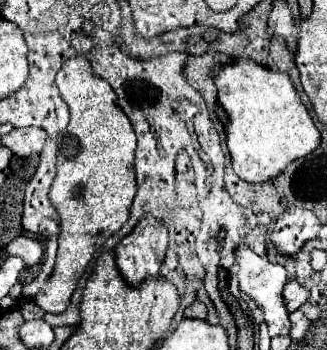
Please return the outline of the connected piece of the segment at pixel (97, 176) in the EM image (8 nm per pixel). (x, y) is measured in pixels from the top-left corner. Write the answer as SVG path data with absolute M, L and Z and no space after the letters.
M81 55L71 57L61 65L55 83L69 105L71 121L57 137L57 177L49 193L61 221L57 263L43 293L37 293L35 297L35 303L47 313L63 313L67 309L77 279L83 275L97 249L129 219L131 201L137 189L133 167L135 131L117 105L117 95L111 85L97 77L91 63Z

